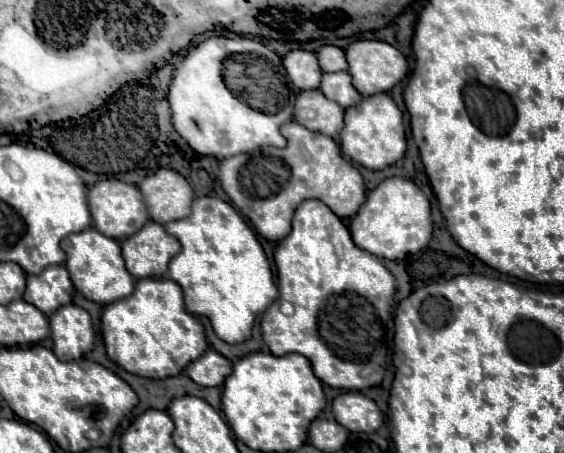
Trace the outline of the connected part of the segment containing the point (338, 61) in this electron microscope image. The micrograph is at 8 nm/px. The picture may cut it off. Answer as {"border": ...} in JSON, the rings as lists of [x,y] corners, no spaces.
{"border":[[[322,46],[318,52],[318,60],[324,72],[338,72],[346,70],[346,56],[344,50],[338,46]]]}

